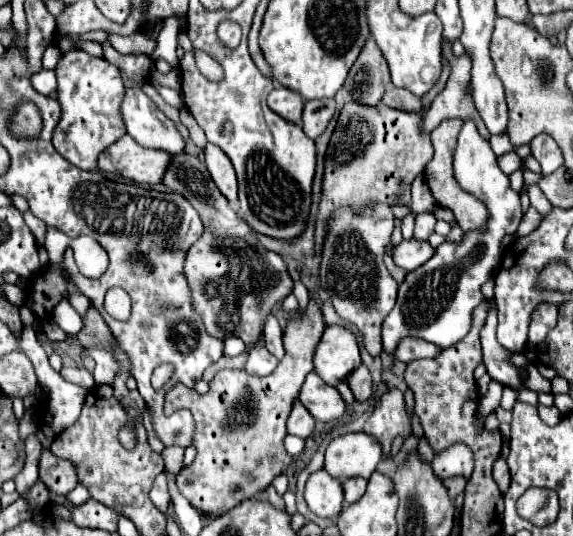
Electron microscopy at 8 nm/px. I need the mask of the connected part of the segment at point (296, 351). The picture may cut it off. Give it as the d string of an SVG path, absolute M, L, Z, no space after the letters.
M313 300L305 312L307 314L297 320L289 320L283 336L285 358L273 374L257 378L249 376L245 370L221 370L203 396L195 390L187 390L183 384L177 384L167 394L167 402L189 408L195 418L193 446L197 454L193 464L179 472L177 486L199 514L217 518L229 512L239 502L263 492L273 478L283 474L289 466L291 456L283 448L283 438L287 436L285 422L305 376L313 370L315 346L325 330L323 314Z

